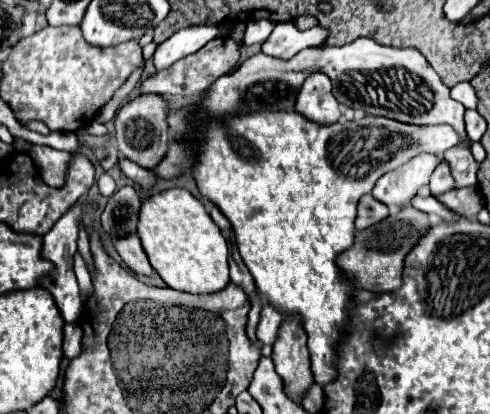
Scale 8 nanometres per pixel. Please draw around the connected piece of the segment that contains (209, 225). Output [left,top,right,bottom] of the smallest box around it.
[137,188,261,346]

